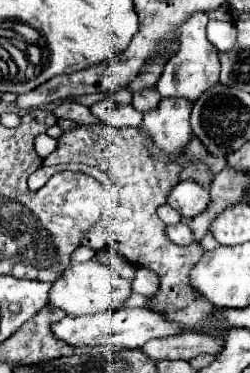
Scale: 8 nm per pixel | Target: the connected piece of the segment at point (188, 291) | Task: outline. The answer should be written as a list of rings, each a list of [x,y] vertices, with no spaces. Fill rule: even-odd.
[[[105,123],[63,131],[57,139],[57,149],[45,157],[43,165],[71,161],[89,163],[111,177],[121,173],[121,187],[129,191],[129,211],[123,211],[123,227],[117,227],[119,231],[113,237],[113,251],[135,267],[145,267],[157,273],[159,291],[149,297],[147,307],[157,309],[157,313],[165,313],[169,321],[177,321],[181,325],[197,325],[205,321],[205,301],[189,287],[189,271],[201,259],[203,249],[199,243],[189,247],[173,245],[173,241],[165,237],[165,223],[157,217],[157,207],[167,201],[169,189],[179,181],[181,165],[175,161],[169,161],[169,165],[165,165],[165,161],[153,161],[153,157],[149,157],[149,141],[141,137],[139,127],[115,129]]]

